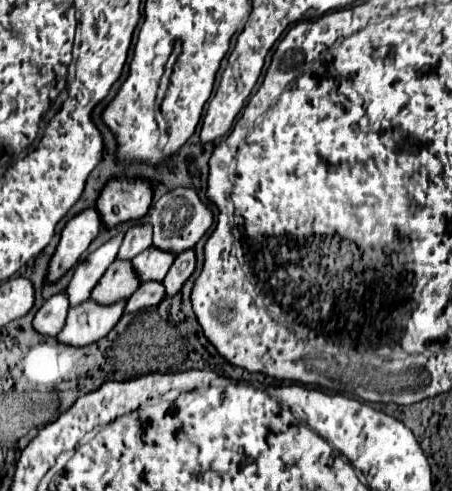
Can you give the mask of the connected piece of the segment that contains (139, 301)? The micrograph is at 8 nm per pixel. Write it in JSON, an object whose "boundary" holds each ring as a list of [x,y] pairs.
{"boundary":[[[148,280],[148,282],[140,284],[140,288],[128,298],[126,312],[136,312],[136,310],[148,308],[148,306],[156,306],[164,298],[166,298],[164,284],[162,282],[156,282],[156,280]]]}

